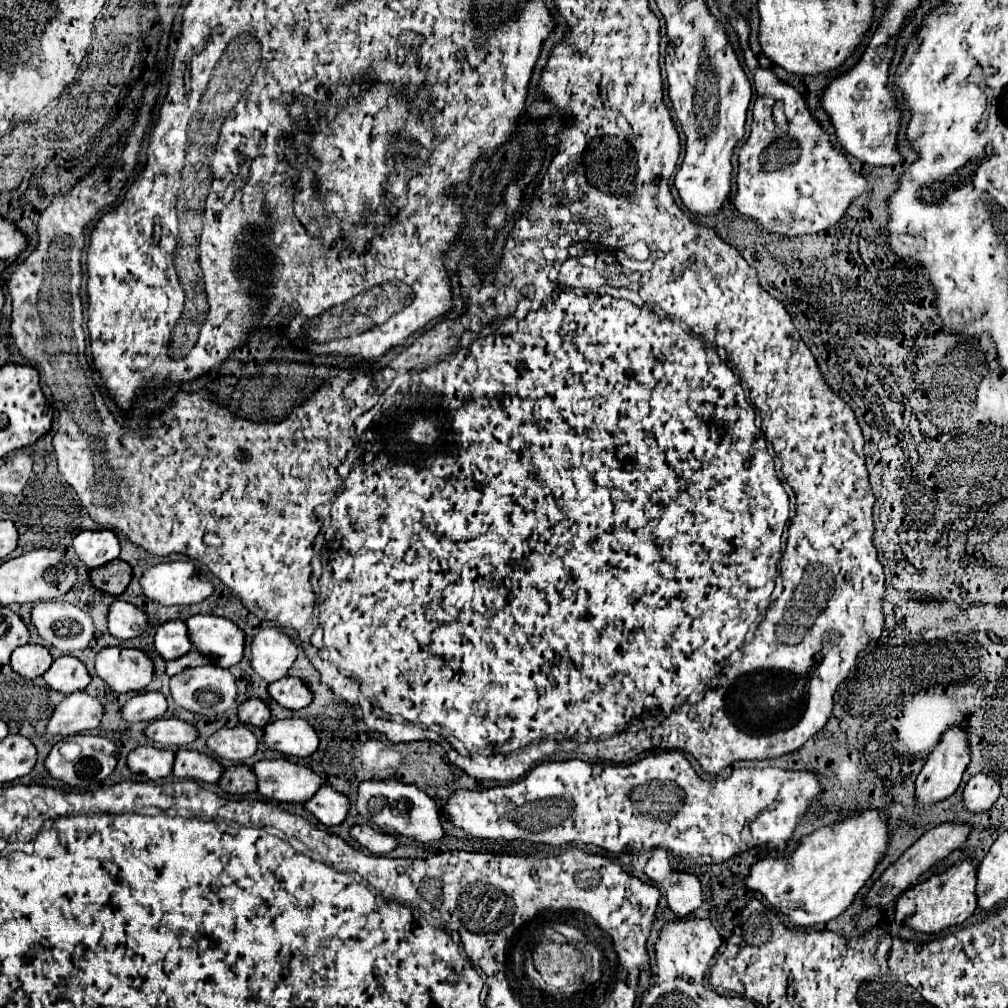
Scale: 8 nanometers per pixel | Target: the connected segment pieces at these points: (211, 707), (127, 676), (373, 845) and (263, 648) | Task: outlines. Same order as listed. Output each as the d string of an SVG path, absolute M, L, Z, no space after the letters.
M204 665L204 667L192 667L184 669L182 673L174 675L170 679L170 691L176 701L176 705L184 707L186 711L200 713L200 715L214 715L224 713L234 705L236 699L236 677L218 665Z
M104 647L96 655L96 675L116 693L144 689L154 675L152 661L140 649Z
M364 823L362 825L354 825L350 829L350 835L354 837L354 841L360 847L364 847L372 855L386 855L398 845L398 839L394 835L376 831L376 829L372 829L370 825L364 825Z
M266 627L252 639L250 665L264 681L272 683L288 675L296 655L296 643L288 635L274 627Z

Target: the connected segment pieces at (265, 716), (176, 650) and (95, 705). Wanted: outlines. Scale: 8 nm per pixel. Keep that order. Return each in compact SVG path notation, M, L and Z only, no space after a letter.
M248 699L238 707L238 719L244 725L264 727L270 721L270 709L260 699Z
M180 619L166 621L164 625L158 627L154 635L154 647L164 661L170 661L188 653L192 649L188 641L190 639L186 637L186 623Z
M86 691L68 695L60 705L56 705L48 725L48 735L78 735L82 731L98 727L102 719L102 705L90 697Z

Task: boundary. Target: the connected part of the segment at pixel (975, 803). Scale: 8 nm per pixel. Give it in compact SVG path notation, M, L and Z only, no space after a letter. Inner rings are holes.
M974 775L962 793L964 809L972 813L990 813L1000 795L1000 785L986 775Z

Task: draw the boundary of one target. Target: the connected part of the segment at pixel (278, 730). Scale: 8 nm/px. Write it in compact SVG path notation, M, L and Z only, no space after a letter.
M282 719L264 727L262 743L284 755L310 757L318 749L318 735L304 719Z

